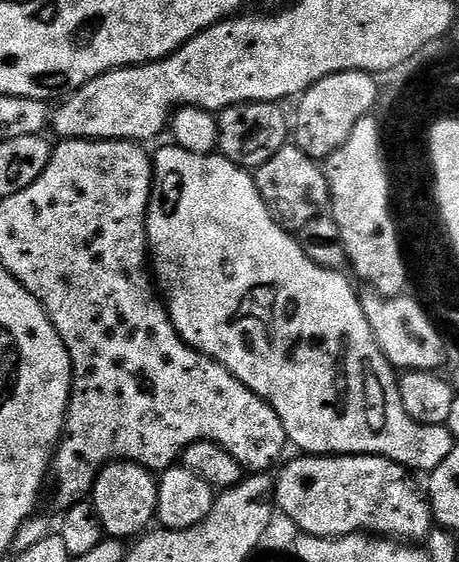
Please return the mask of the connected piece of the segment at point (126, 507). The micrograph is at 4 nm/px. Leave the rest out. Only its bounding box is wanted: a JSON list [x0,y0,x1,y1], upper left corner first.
[92,462,158,539]

